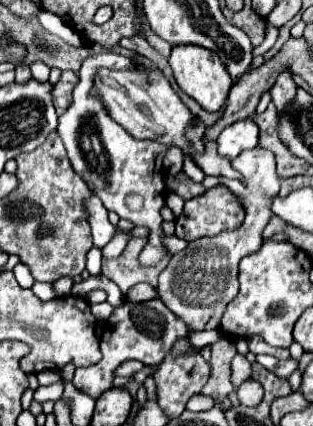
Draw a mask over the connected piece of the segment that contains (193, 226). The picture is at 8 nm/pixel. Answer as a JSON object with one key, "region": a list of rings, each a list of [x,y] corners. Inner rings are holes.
{"region":[[[218,184],[202,196],[186,200],[182,214],[176,218],[176,236],[190,242],[238,228],[240,222],[242,206],[238,198],[226,186]]]}

